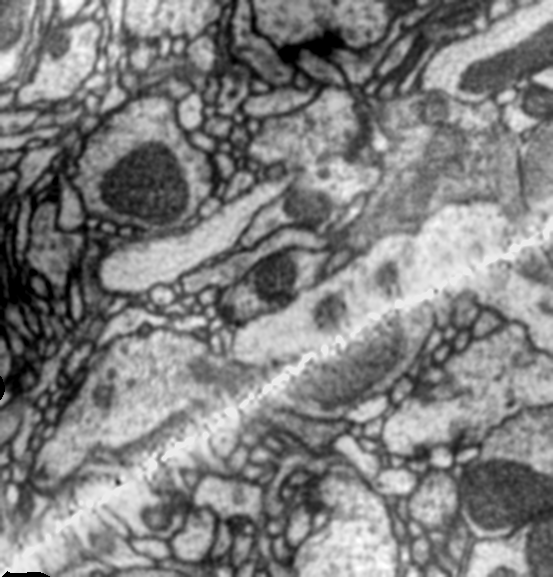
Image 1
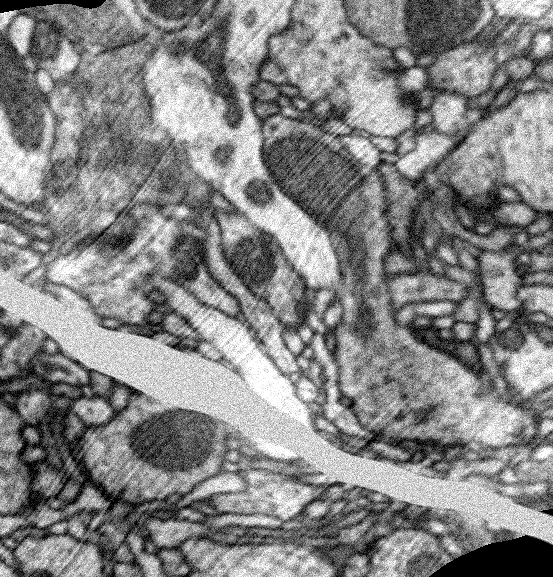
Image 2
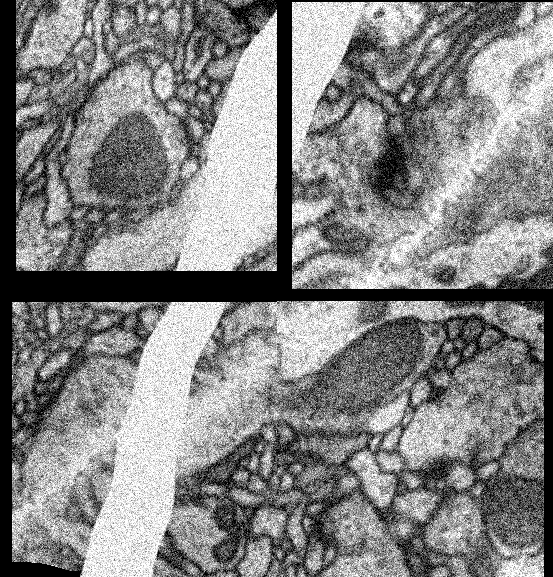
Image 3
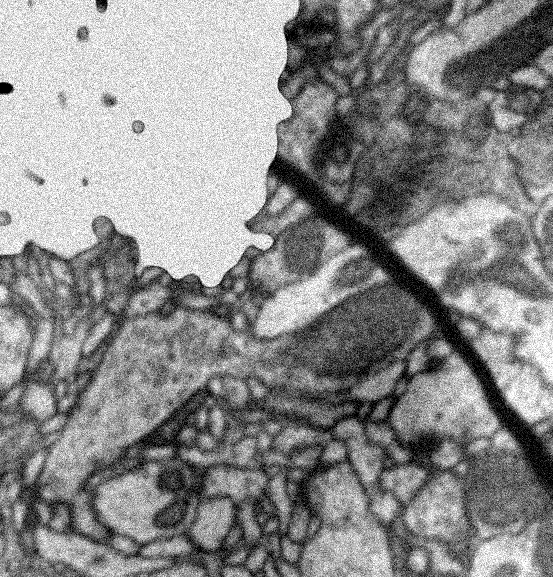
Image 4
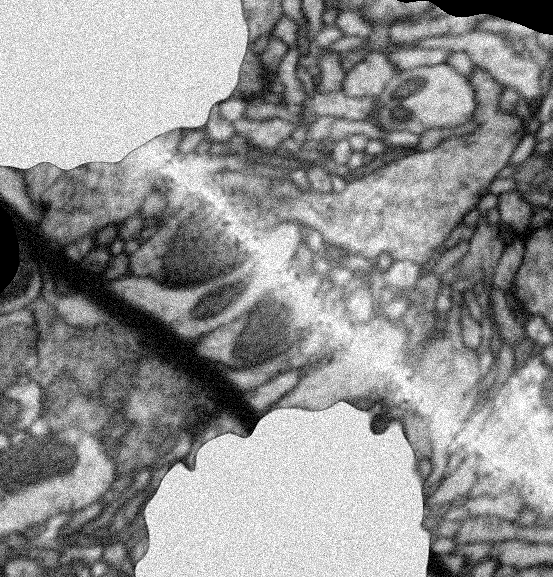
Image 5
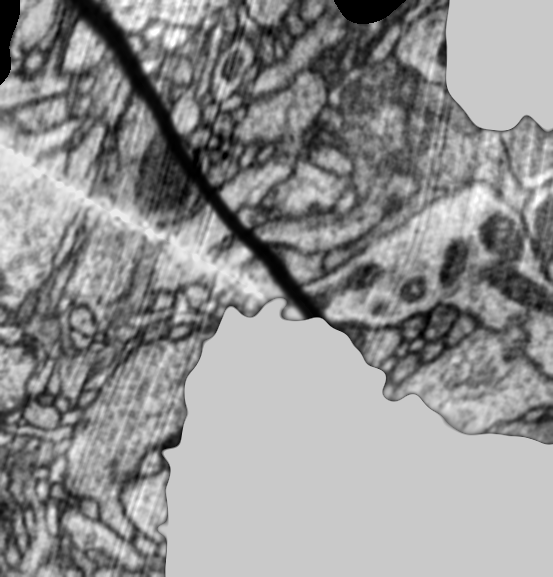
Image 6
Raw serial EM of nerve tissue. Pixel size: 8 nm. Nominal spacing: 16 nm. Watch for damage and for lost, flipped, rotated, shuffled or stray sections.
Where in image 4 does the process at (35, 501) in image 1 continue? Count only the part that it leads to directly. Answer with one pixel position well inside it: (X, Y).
(45, 513)

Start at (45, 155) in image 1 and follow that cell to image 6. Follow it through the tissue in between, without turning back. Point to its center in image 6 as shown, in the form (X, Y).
(90, 148)

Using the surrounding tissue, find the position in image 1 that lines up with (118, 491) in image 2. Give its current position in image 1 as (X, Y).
(109, 124)

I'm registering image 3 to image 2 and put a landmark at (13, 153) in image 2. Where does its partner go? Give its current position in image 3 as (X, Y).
(510, 63)

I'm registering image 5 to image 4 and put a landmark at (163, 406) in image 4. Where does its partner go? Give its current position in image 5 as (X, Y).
(394, 174)

